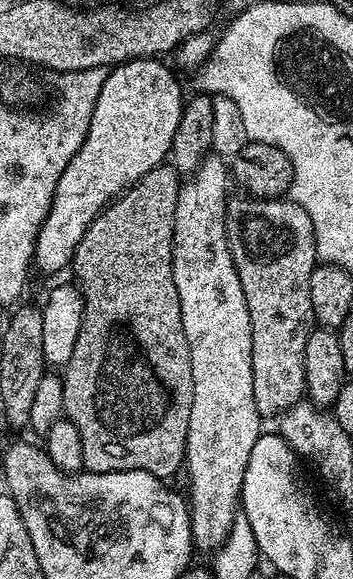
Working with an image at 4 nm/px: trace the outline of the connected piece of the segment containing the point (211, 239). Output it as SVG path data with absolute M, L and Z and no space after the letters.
M208 157L203 160L195 172L180 186L177 197L177 213L175 214L175 228L173 229L173 285L177 285L177 297L181 301L181 325L185 325L185 341L189 341L189 353L191 354L191 368L193 369L193 409L189 409L189 433L187 434L187 453L185 456L185 475L191 484L188 485L186 494L189 496L189 508L191 511L191 542L208 553L214 553L227 539L236 515L240 514L241 504L239 494L241 485L245 481L245 465L249 465L249 453L253 453L253 445L257 445L261 428L261 416L257 409L257 401L253 401L253 333L251 332L251 318L249 317L249 305L245 305L245 289L241 289L241 277L237 277L237 265L233 265L233 257L227 240L227 201L229 192L229 167L222 158Z

